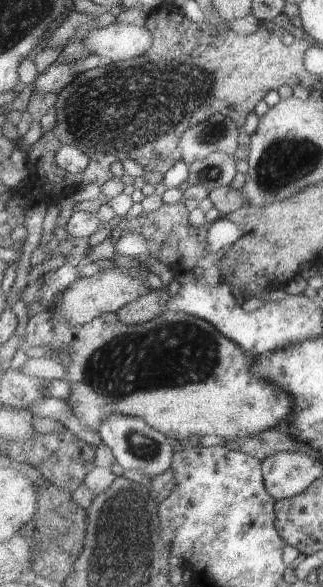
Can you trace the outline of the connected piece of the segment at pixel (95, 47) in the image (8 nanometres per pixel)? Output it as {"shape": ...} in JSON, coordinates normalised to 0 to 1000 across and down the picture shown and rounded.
{"shape":[[[356,37],[285,53],[254,72],[319,111],[337,111],[452,92],[477,78],[480,61],[452,44]]]}

